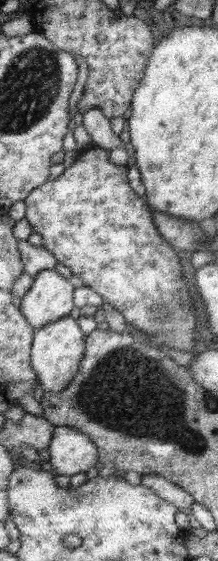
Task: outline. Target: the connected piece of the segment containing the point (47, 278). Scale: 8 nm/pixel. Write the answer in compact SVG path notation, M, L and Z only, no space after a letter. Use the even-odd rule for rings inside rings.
M49 270L37 272L33 279L29 291L20 297L19 309L36 331L69 315L73 309L73 287L67 279Z

